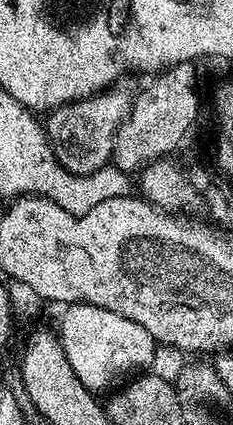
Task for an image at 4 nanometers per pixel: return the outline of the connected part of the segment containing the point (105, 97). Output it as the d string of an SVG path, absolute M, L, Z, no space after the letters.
M112 85L97 95L90 95L88 99L80 99L77 103L66 103L64 107L56 107L50 112L45 119L45 130L60 165L74 175L91 175L97 169L108 166L115 153L115 135L119 132L119 126L127 119L132 102L132 92L127 92L123 85Z

